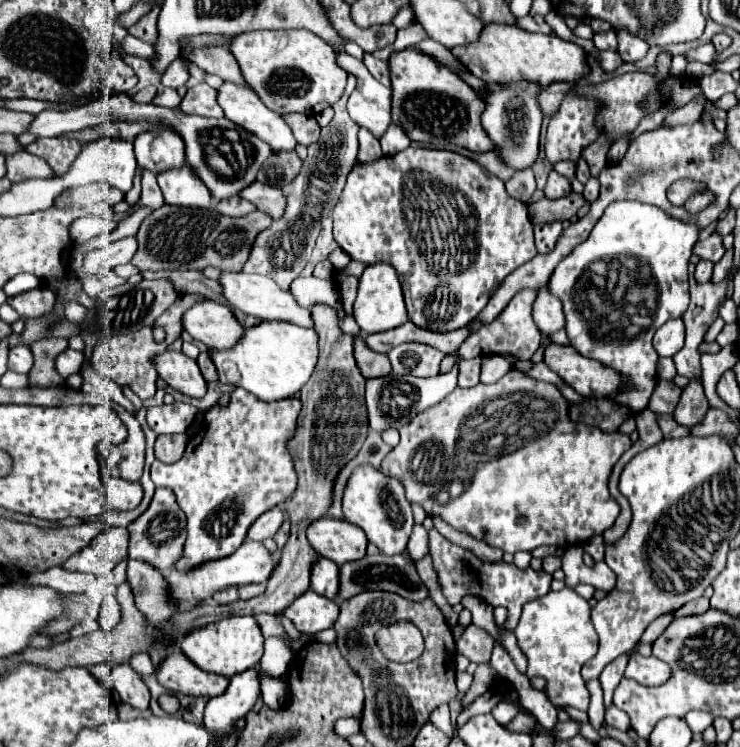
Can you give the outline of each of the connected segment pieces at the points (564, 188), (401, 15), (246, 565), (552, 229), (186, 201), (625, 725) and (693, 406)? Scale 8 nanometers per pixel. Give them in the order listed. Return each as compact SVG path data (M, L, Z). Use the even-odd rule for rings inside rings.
M552 171L550 177L548 177L548 183L546 183L546 189L544 189L544 197L560 199L560 197L566 197L568 193L572 193L570 179L566 179L566 177L558 175L556 171Z
M402 7L398 11L398 15L392 19L392 25L398 27L398 29L404 29L404 27L408 27L412 23L414 23L414 15L412 15L412 9L410 7Z
M244 541L244 545L240 545L240 549L226 557L226 559L218 559L218 561L208 561L188 573L176 571L172 569L170 575L166 577L170 583L170 593L176 599L176 603L200 603L204 599L210 599L216 591L226 589L230 585L246 585L246 583L266 583L268 577L272 575L272 571L278 565L278 555L270 553L260 541Z
M546 223L546 225L536 225L534 235L536 235L536 249L538 253L550 253L562 233L560 223Z
M188 165L162 171L156 175L156 179L168 205L202 209L214 205L214 197L208 193L208 187L196 177L196 173L192 173L192 169L188 169Z
M610 705L610 707L606 709L604 721L606 721L606 725L610 725L610 727L614 727L614 729L630 731L630 717L628 717L622 709L618 709L616 705Z
M690 381L690 385L682 391L680 403L678 403L678 407L676 407L672 417L674 417L676 423L692 427L692 425L696 425L706 415L708 407L710 405L706 401L702 383L700 381Z

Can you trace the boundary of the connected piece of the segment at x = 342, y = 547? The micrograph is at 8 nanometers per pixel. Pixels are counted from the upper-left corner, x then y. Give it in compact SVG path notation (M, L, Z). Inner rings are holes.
M322 517L314 521L308 531L310 545L326 559L332 559L338 565L356 561L366 555L366 535L358 525L352 525L342 519Z

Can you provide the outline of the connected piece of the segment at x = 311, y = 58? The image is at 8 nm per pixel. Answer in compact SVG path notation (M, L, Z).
M246 31L232 39L232 55L236 57L244 81L256 91L262 103L278 115L306 113L316 115L332 107L344 87L346 71L334 61L334 49L310 31Z

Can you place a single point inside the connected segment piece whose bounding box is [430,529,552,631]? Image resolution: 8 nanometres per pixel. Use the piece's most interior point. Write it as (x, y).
(461, 573)

